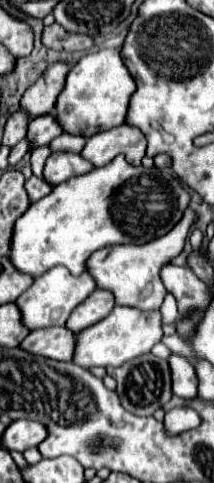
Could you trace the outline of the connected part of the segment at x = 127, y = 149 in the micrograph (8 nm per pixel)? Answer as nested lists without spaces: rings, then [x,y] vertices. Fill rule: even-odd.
[[[120,124],[112,130],[98,132],[88,138],[82,150],[82,156],[94,166],[104,166],[118,154],[124,154],[132,166],[140,166],[146,154],[146,140],[136,126]]]

